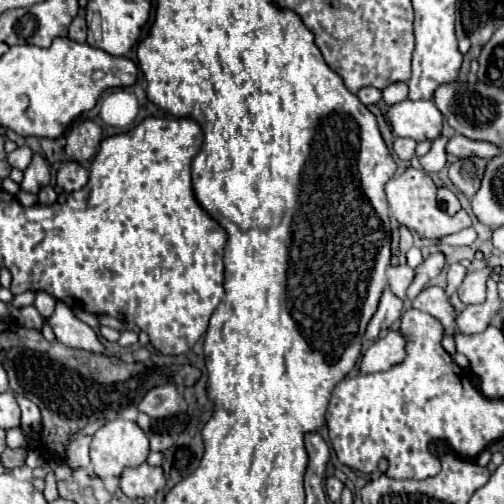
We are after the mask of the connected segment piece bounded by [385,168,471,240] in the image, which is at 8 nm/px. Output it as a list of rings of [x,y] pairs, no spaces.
[[[407,168],[403,174],[391,178],[385,186],[387,192],[387,200],[391,206],[391,214],[397,218],[399,224],[407,226],[413,234],[417,234],[419,238],[441,238],[445,234],[453,234],[459,232],[467,226],[471,226],[471,218],[467,216],[465,210],[459,210],[455,216],[449,216],[437,202],[437,186],[431,180],[431,176],[423,170],[415,170],[415,168]]]

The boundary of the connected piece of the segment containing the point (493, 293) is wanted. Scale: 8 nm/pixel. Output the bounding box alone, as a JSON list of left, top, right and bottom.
[455,277,501,334]

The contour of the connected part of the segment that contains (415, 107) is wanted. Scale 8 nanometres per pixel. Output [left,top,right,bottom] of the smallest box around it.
[387,100,443,142]

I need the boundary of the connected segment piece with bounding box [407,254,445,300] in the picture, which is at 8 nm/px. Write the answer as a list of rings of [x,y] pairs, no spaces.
[[[431,254],[421,266],[417,266],[417,268],[415,268],[415,272],[417,272],[417,274],[415,274],[415,280],[413,280],[413,284],[407,288],[407,298],[409,298],[409,300],[415,300],[417,294],[425,288],[425,284],[441,272],[443,264],[445,264],[445,256],[443,256],[443,254]]]

